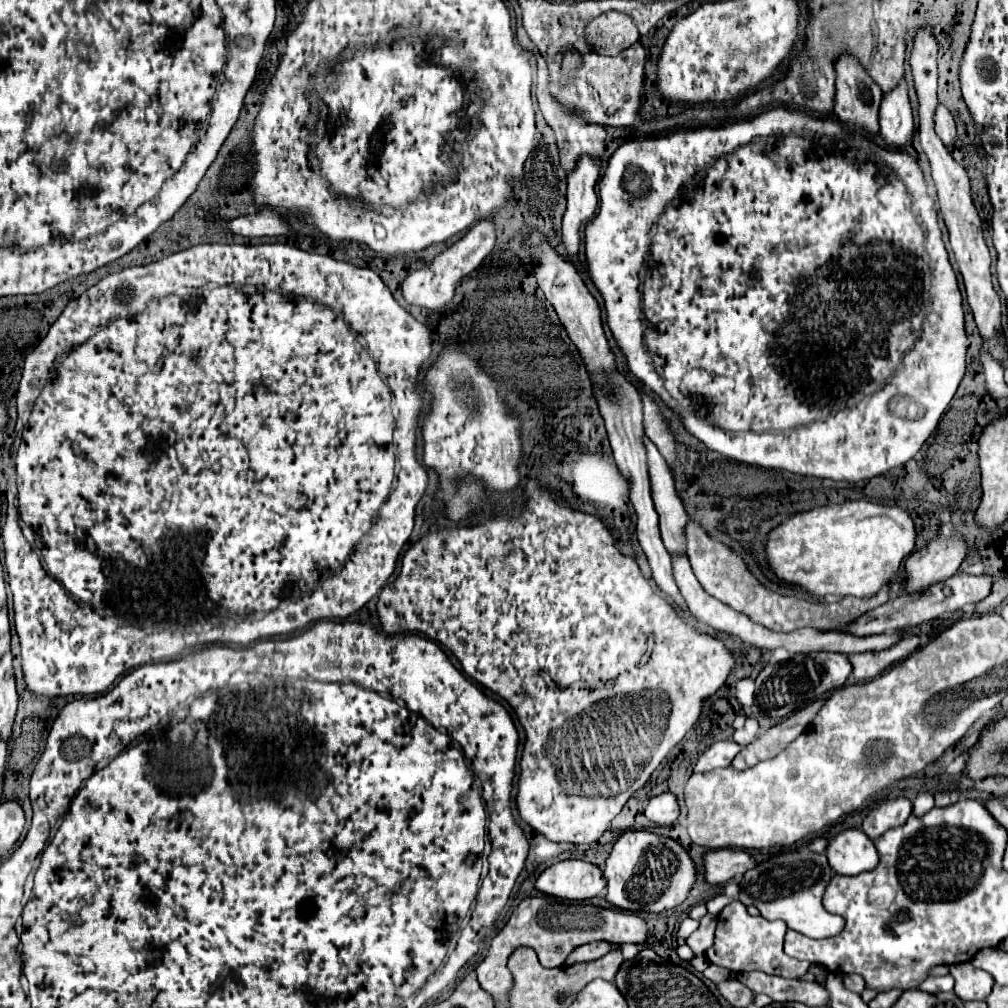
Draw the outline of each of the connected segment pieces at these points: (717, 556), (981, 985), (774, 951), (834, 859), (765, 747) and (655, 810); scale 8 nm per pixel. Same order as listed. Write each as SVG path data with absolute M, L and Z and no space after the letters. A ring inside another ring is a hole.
M689 518L685 524L685 548L687 548L687 556L693 568L693 574L697 576L697 580L701 582L703 588L707 588L707 592L711 592L711 596L715 596L717 600L721 600L723 604L731 606L737 612L747 614L753 622L763 624L771 630L779 630L779 632L791 632L797 628L817 628L817 630L841 630L847 624L851 624L851 620L863 616L863 612L869 612L871 608L877 608L879 604L885 604L889 600L887 592L889 588L883 588L879 594L875 594L873 598L849 598L849 610L841 608L839 604L813 604L813 602L805 602L799 600L797 596L781 596L777 592L767 590L747 568L743 556L735 550L731 550L727 544L713 540L705 528Z
M969 962L951 966L951 976L955 978L955 994L961 1000L985 1000L991 994L991 988L995 984L993 976L975 968Z
M731 902L717 916L715 942L709 948L707 958L711 964L729 968L733 972L761 970L765 974L775 974L783 978L803 978L809 970L809 964L795 960L783 952L785 932L787 924L783 924L783 920L765 920L763 916L751 916L741 902Z
M845 830L827 846L827 858L831 868L837 874L855 876L861 872L869 872L879 864L879 852L873 840L861 830Z
M817 700L809 706L805 706L803 710L793 712L791 716L787 716L783 722L779 722L777 726L769 728L765 734L761 734L757 740L753 740L751 744L743 746L741 752L735 756L733 760L733 768L737 770L747 770L751 766L755 766L761 760L769 760L775 758L779 752L783 752L799 734L803 734L803 730L811 724L811 720L815 718L815 714L821 710L821 706L825 704L825 700Z
M673 792L653 796L645 806L645 816L655 824L673 824L679 816L677 796Z

